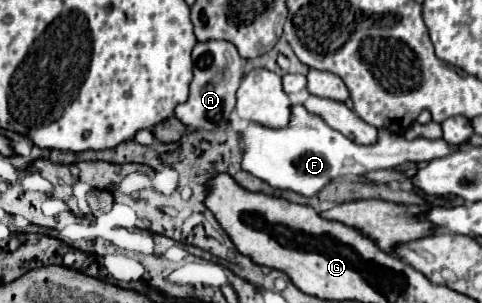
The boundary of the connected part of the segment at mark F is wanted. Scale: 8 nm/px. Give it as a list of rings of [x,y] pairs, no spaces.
[[[292,106],[292,120],[288,128],[272,130],[258,124],[250,124],[242,132],[244,142],[244,158],[242,168],[256,178],[268,182],[272,188],[294,190],[304,196],[318,194],[328,182],[336,178],[356,178],[364,172],[394,168],[404,162],[430,162],[436,158],[444,158],[452,152],[462,150],[462,146],[448,144],[446,140],[424,140],[416,138],[408,142],[404,136],[388,132],[386,128],[378,130],[376,144],[360,146],[348,140],[344,134],[332,130],[320,116],[306,112],[304,106]]]

